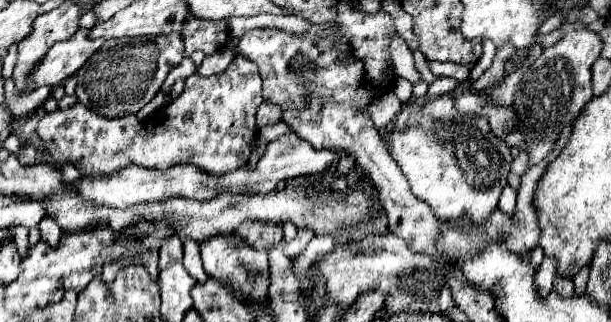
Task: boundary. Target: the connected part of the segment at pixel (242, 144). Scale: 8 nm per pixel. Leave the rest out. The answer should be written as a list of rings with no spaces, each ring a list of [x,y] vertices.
[[[238,55],[224,73],[210,77],[202,77],[202,75],[188,77],[182,95],[178,95],[172,103],[164,105],[164,121],[158,127],[152,125],[150,129],[150,119],[138,121],[132,119],[132,115],[120,119],[104,119],[92,109],[88,109],[86,105],[76,103],[66,111],[58,109],[54,113],[46,113],[38,123],[38,135],[58,163],[72,163],[76,165],[76,169],[80,169],[82,175],[96,175],[96,173],[108,175],[114,169],[122,169],[130,163],[148,169],[168,169],[178,163],[192,163],[204,173],[226,175],[226,171],[230,171],[232,165],[236,165],[238,169],[248,163],[250,147],[256,137],[254,115],[258,105],[262,103],[260,91],[262,91],[262,79],[256,65]]]

